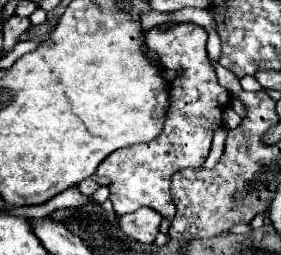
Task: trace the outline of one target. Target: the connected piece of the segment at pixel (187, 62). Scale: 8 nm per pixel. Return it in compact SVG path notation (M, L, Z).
M179 23L173 25L169 31L153 27L149 29L149 35L145 35L145 43L149 49L161 55L163 67L181 73L171 81L165 127L153 141L145 145L133 145L109 155L109 159L105 159L97 167L97 175L105 175L113 181L109 185L109 199L117 215L133 213L139 207L151 207L171 221L175 217L175 203L169 193L171 175L185 167L201 167L205 163L213 131L223 125L221 117L229 103L229 93L217 83L215 69L209 63L205 51L207 33L203 27L193 23Z

